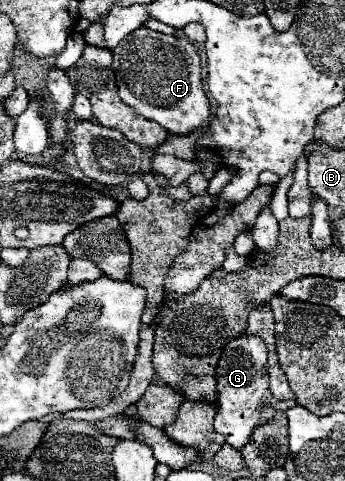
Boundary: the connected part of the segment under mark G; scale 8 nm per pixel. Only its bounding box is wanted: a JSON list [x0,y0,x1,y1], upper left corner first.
[215,334,297,450]

